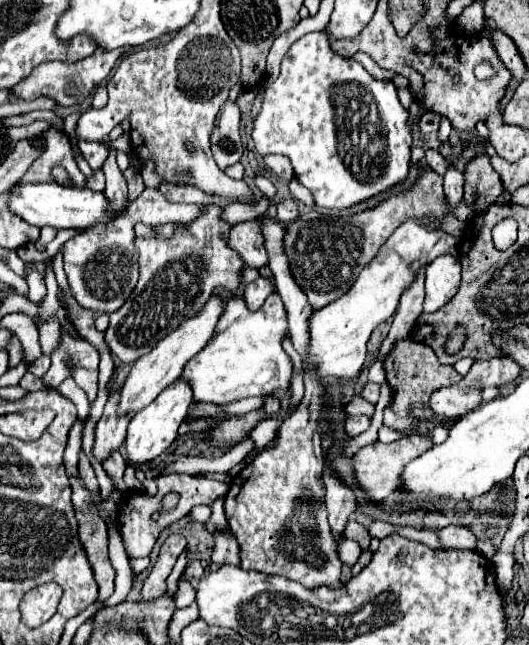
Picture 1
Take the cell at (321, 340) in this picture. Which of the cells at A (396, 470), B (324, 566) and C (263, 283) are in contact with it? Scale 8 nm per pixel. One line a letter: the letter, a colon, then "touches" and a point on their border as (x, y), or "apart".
A: apart
B: touches (315, 369)
C: apart

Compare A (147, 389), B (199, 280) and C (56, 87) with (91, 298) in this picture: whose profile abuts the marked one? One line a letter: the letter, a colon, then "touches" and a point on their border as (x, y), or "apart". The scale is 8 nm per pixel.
A: apart
B: touches (137, 279)
C: apart

